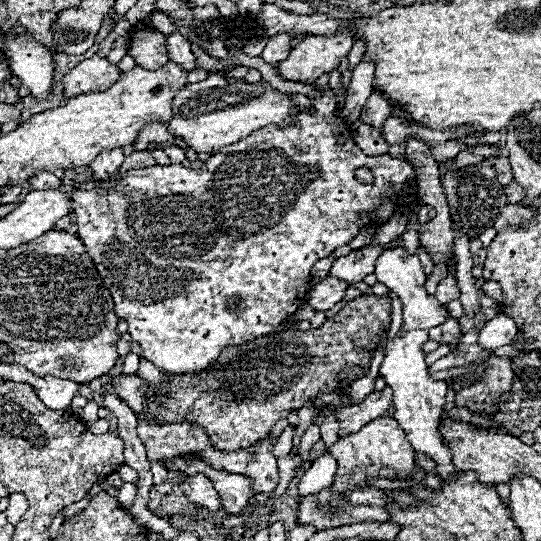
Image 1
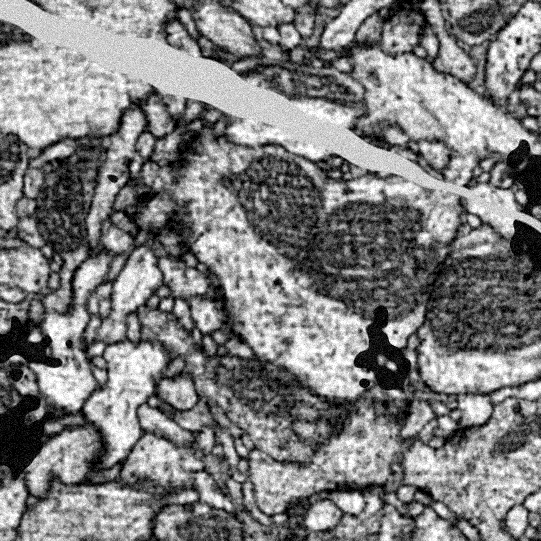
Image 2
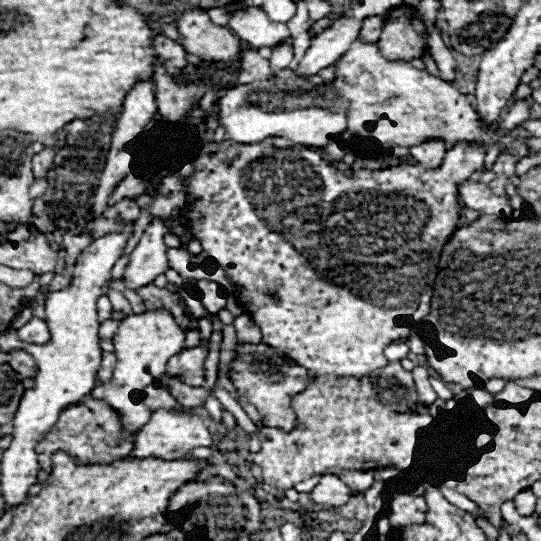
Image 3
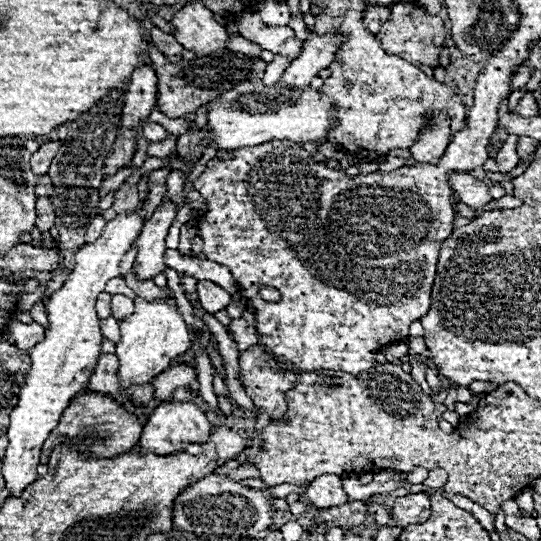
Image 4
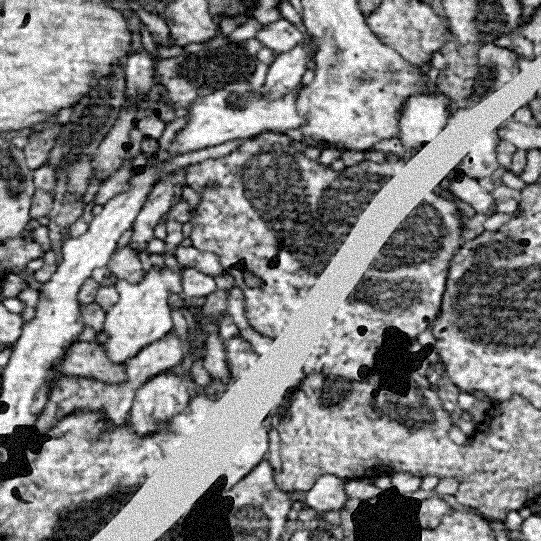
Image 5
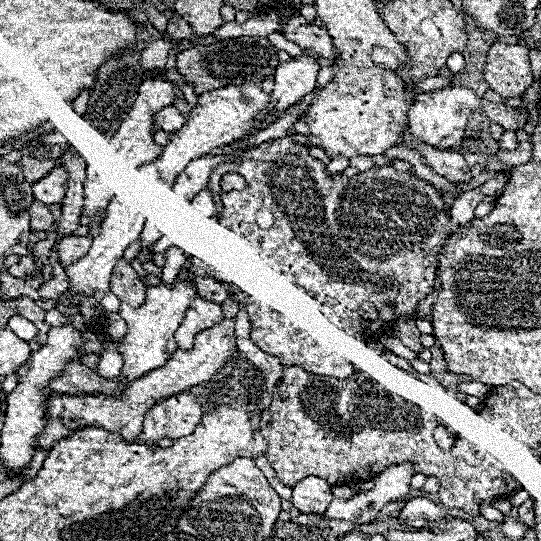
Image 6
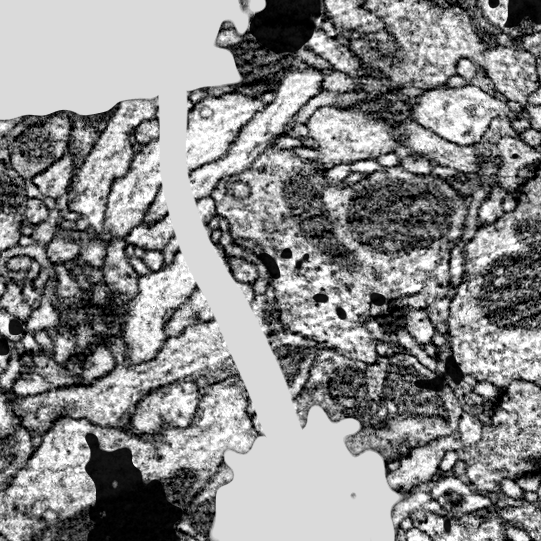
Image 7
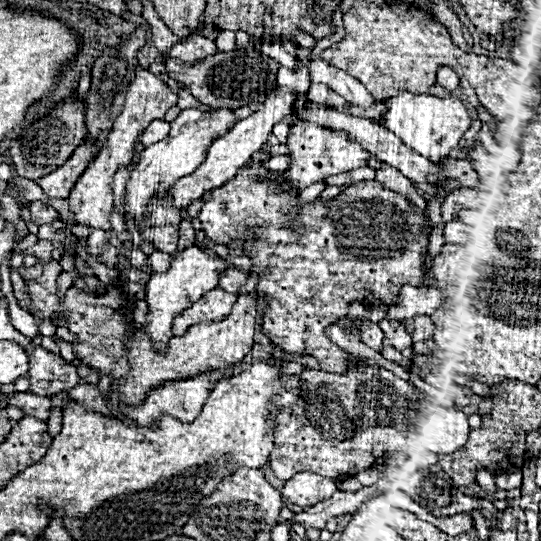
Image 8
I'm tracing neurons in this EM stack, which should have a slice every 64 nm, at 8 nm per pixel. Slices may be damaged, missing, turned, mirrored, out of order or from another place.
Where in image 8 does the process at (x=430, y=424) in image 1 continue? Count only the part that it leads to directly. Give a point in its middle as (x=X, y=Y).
(x=193, y=274)

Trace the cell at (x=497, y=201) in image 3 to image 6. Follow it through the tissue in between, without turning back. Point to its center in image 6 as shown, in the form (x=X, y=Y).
(x=451, y=165)

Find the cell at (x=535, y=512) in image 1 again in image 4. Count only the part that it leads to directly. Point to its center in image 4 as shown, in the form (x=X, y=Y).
(x=62, y=365)

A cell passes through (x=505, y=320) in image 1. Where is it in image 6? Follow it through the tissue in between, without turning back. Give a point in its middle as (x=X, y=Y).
(x=9, y=353)

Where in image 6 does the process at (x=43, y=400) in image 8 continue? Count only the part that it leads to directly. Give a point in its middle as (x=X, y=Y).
(x=213, y=347)

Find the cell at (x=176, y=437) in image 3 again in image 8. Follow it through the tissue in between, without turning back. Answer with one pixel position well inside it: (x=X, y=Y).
(x=185, y=398)

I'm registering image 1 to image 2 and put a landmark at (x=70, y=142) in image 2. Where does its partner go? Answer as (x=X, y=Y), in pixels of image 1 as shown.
(x=464, y=128)

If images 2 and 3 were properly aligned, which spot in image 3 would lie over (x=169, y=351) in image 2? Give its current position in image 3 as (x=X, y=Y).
(x=178, y=330)

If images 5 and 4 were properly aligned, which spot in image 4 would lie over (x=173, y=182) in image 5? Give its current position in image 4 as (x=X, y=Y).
(x=182, y=190)

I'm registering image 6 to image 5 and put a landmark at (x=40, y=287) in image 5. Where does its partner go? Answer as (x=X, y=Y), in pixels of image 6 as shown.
(x=48, y=307)

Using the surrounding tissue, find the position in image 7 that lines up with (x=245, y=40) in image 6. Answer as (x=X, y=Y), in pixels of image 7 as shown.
(x=251, y=47)

